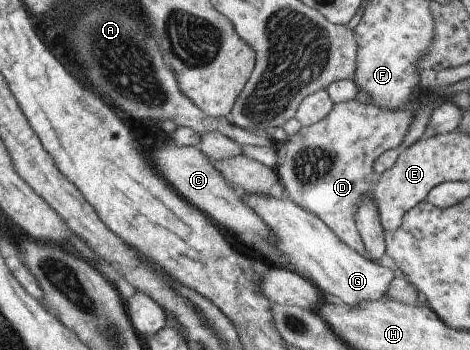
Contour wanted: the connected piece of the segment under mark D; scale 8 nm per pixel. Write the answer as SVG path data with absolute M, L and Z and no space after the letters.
M355 98L332 105L328 114L316 124L301 125L300 129L290 135L286 142L277 148L279 165L275 168L277 180L282 184L289 199L301 209L318 217L348 248L366 257L366 251L355 227L354 215L361 199L372 190L376 174L372 172L372 162L389 148L399 148L404 133L410 124L412 113L409 110L386 111L370 103L358 102Z

